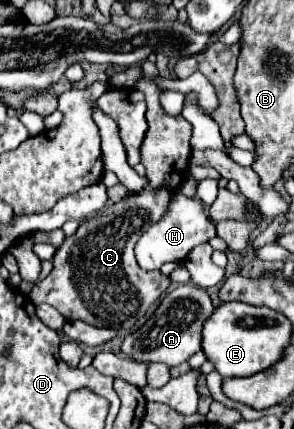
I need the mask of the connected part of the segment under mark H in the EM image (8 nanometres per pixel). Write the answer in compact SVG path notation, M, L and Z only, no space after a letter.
M183 194L171 196L171 202L161 216L137 242L135 256L143 270L159 270L165 262L183 262L187 254L197 246L209 242L217 234L215 222L205 214L203 204L197 198L187 198Z

